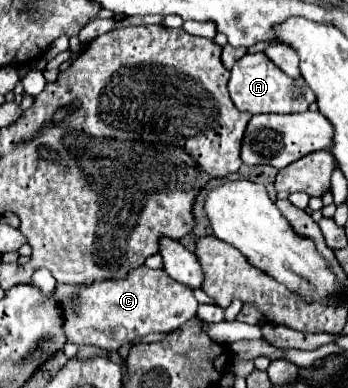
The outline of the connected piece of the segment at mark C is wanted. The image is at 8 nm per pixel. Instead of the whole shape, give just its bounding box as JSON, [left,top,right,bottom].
[54,265,198,351]

